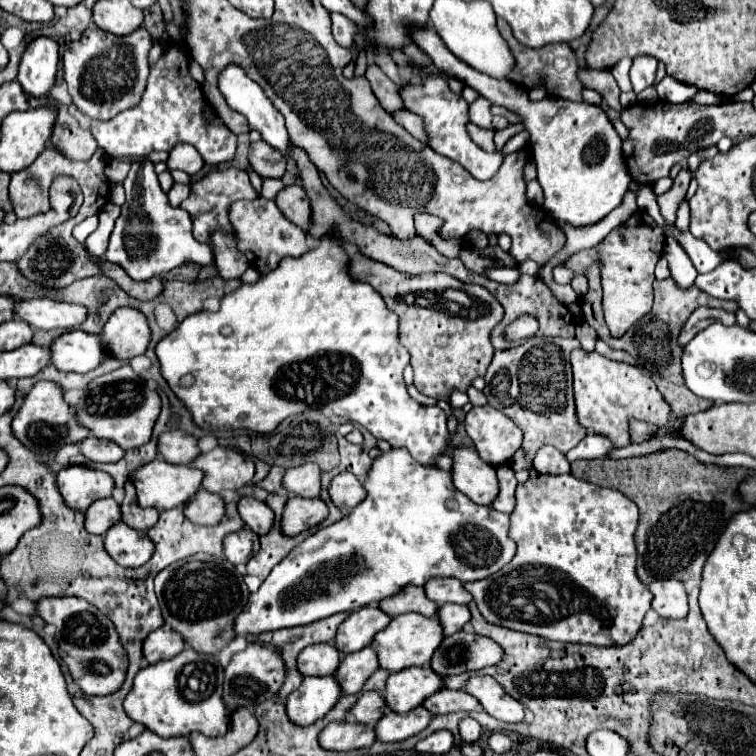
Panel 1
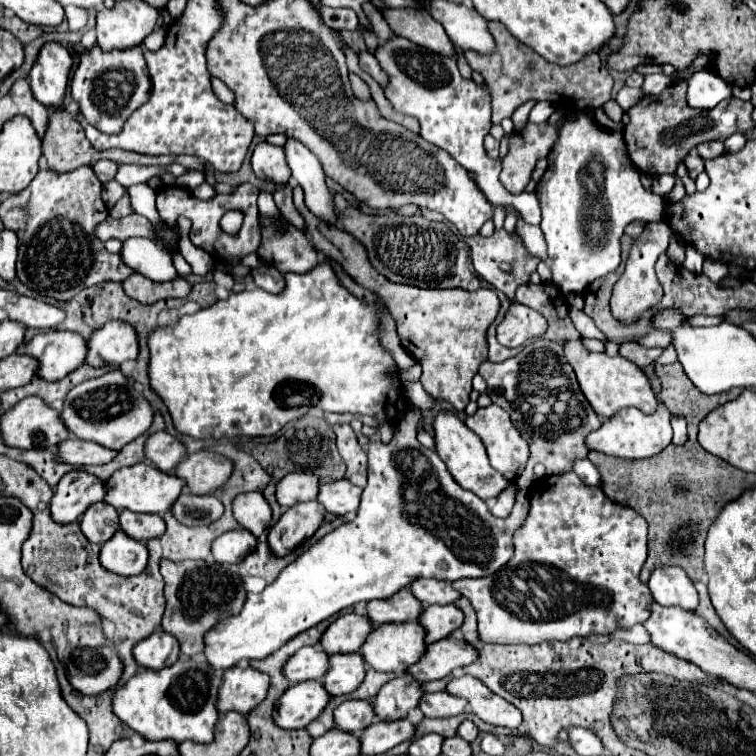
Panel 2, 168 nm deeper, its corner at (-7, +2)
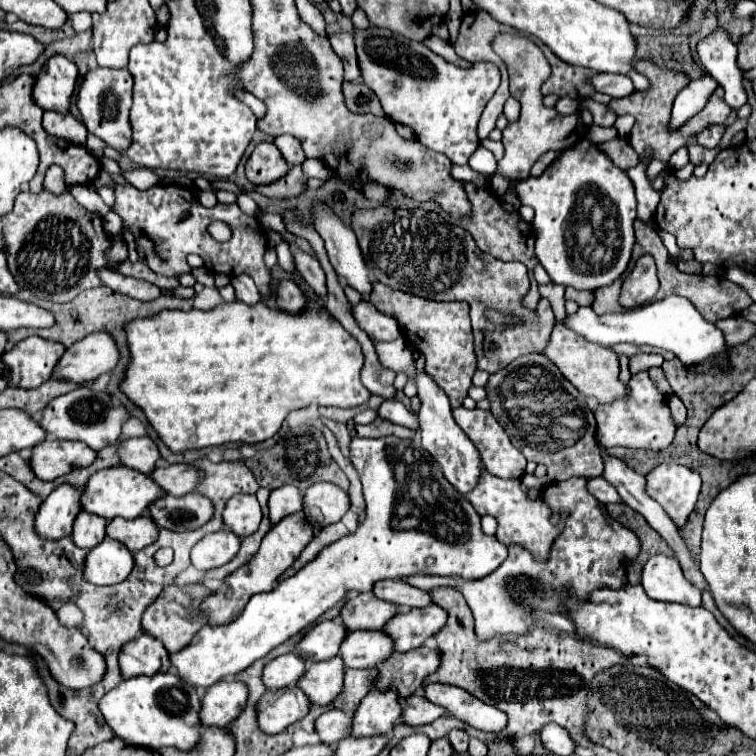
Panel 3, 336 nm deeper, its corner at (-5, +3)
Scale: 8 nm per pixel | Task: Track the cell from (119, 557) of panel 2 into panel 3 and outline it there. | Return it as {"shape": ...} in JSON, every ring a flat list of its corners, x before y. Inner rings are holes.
{"shape":[[106,538,86,556,84,574,92,584,108,586,122,582,134,568,134,554,124,544]]}

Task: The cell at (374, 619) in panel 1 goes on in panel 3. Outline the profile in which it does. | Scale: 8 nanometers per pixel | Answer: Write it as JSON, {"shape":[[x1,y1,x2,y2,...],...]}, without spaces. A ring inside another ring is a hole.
{"shape":[[324,620,316,624,300,644,296,644,294,652,304,656,304,660,310,662,320,662,320,660,330,660,332,656,338,654,340,644,348,636,346,626,340,620]]}

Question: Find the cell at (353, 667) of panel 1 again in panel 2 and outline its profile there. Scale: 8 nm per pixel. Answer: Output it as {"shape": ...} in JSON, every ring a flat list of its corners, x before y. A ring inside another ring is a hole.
{"shape":[[358,653,332,655,330,669,320,679,320,683,330,695,348,695,364,681,364,675,366,675,366,663,362,655]]}

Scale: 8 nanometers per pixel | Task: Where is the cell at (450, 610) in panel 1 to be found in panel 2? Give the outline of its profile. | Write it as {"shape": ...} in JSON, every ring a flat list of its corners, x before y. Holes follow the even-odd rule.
{"shape":[[430,605,424,607,418,623,426,629,426,645,448,637,462,625,462,611,456,605]]}

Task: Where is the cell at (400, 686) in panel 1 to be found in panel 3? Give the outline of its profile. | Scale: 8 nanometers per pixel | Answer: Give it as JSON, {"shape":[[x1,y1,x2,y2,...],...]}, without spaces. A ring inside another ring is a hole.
{"shape":[[396,688,370,690,354,712,352,736,390,734,402,716,402,706]]}

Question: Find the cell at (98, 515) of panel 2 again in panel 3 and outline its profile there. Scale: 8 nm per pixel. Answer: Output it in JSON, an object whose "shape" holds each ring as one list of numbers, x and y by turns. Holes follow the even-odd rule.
{"shape":[[80,512,74,520,72,540,78,548,92,550,106,538,106,526,108,526,106,518,92,516,90,512]]}

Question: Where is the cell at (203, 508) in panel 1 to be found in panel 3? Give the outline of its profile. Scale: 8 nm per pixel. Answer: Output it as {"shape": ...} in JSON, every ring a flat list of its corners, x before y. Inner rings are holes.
{"shape":[[166,494,158,498,154,504,150,504,150,516,160,528,184,532,184,530,196,530,204,526,214,514,214,504,198,494,186,494,186,496,172,496]]}

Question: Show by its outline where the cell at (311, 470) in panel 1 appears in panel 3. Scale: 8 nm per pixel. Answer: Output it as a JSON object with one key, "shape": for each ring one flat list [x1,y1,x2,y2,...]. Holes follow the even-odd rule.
{"shape":[[284,484,270,492,268,506,270,506,270,520,272,524,276,524,284,516,302,510,302,492,292,484]]}

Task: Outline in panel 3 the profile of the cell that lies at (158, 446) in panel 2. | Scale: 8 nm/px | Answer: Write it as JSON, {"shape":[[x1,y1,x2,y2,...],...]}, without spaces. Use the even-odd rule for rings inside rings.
{"shape":[[150,436,130,438,120,444,120,462,128,468,150,474,156,468,158,460,160,460,160,452]]}

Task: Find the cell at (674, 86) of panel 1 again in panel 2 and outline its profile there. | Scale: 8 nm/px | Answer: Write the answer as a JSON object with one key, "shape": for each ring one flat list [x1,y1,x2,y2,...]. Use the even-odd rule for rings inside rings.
{"shape":[[704,69,688,79,688,105,694,109,712,109,730,95,730,85,714,71]]}

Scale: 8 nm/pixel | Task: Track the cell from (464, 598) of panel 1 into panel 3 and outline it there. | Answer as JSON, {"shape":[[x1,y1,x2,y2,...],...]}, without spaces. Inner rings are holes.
{"shape":[[380,580,380,584,376,584,376,590,372,590,374,596,380,596,388,602,400,604,400,606,408,606,408,608,424,608,432,604,432,598,426,590,414,588,404,580]]}

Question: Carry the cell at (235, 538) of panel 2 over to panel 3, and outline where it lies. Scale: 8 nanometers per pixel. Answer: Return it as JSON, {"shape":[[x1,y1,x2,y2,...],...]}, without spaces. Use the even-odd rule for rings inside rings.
{"shape":[[220,530,220,532,204,536,192,548,190,558,196,568,210,570,230,562,238,550,240,550,240,538,230,530]]}

